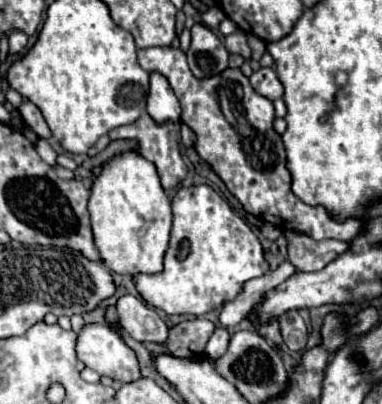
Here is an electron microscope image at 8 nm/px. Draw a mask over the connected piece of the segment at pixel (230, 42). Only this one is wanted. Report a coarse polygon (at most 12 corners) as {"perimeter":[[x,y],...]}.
{"perimeter":[[244,33],[224,37],[228,53],[242,53],[246,61],[252,59]]}

